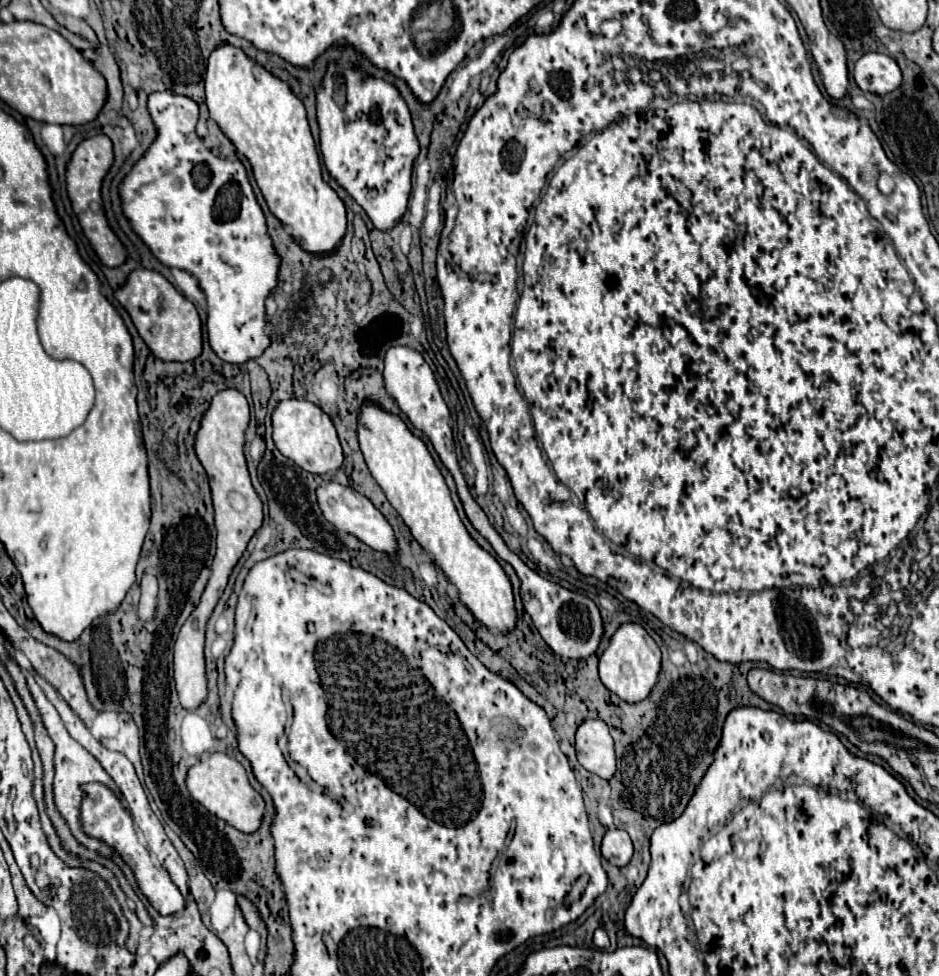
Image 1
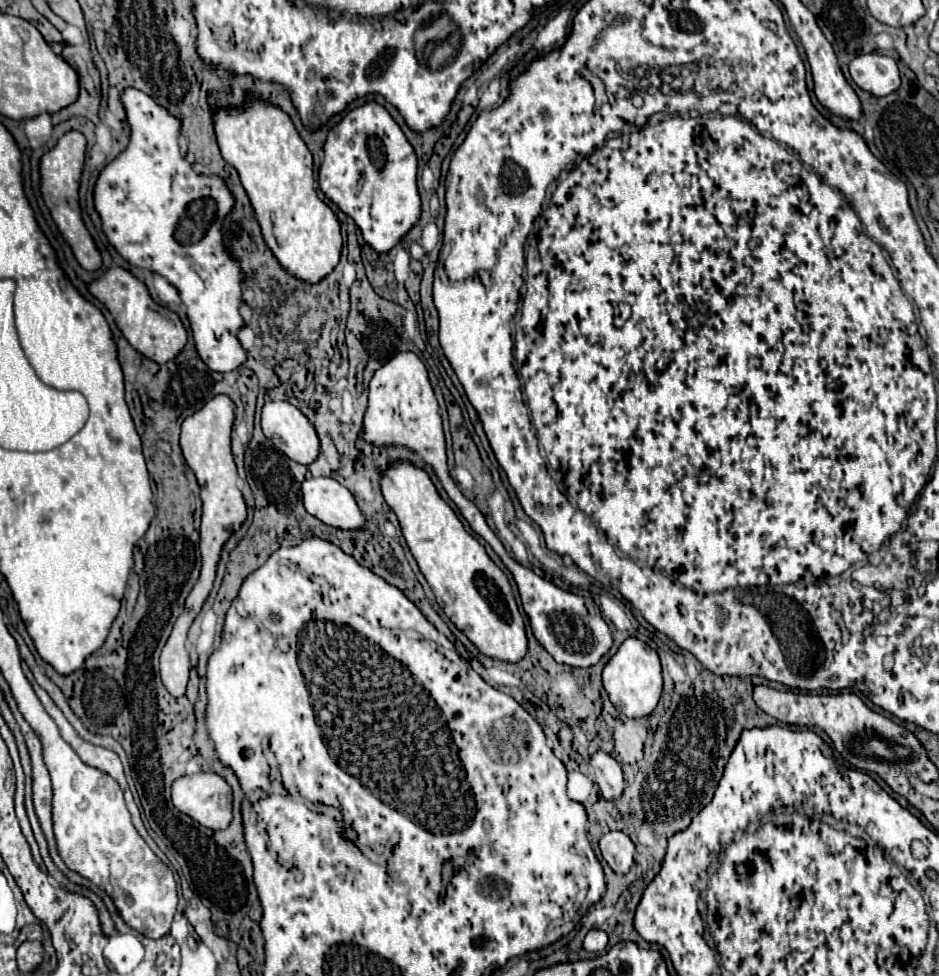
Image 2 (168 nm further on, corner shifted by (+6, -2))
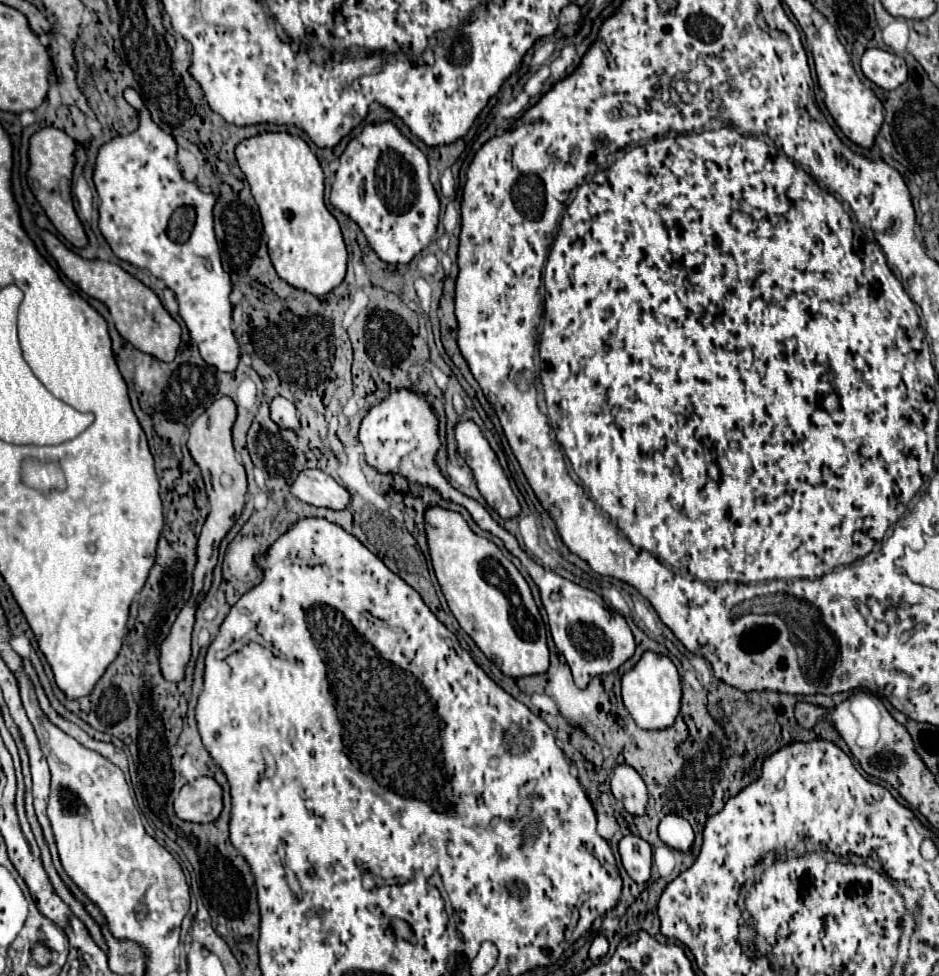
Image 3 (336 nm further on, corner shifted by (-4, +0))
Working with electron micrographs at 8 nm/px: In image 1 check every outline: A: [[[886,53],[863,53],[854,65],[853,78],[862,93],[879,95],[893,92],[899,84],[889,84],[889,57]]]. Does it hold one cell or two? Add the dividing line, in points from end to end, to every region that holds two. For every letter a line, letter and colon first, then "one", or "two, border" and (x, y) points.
A: one

